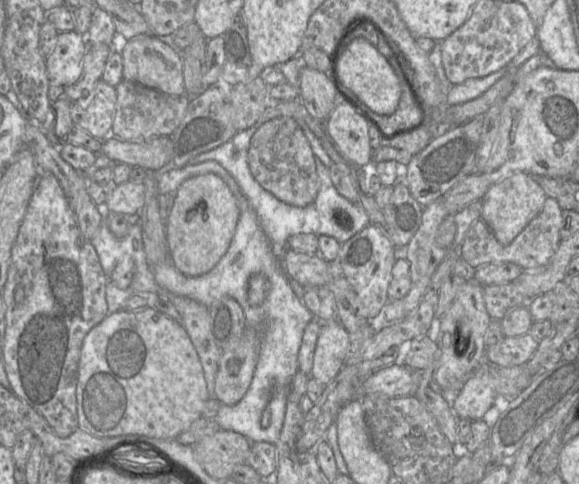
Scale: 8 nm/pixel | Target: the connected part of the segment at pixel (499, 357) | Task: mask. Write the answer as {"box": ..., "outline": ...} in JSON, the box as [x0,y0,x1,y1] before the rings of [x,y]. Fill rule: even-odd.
{"box":[485,333,540,367],"outline":[[[529,333],[522,336],[504,337],[485,352],[485,361],[502,367],[526,364],[534,355],[540,341]]]}

